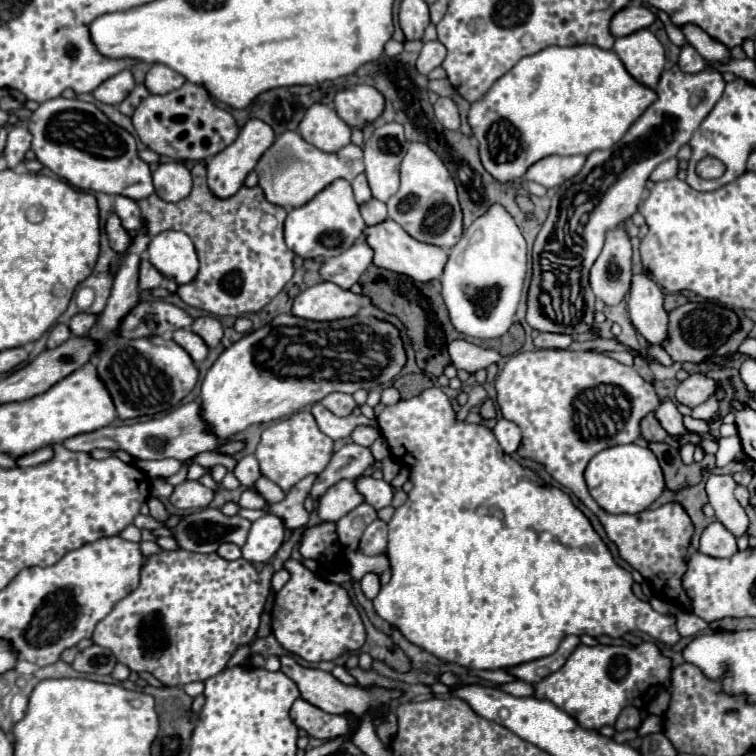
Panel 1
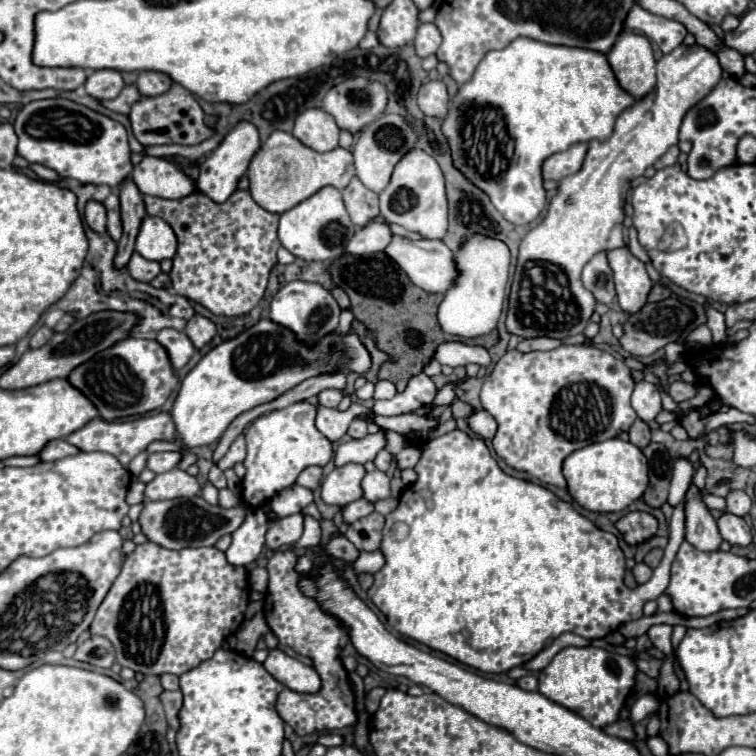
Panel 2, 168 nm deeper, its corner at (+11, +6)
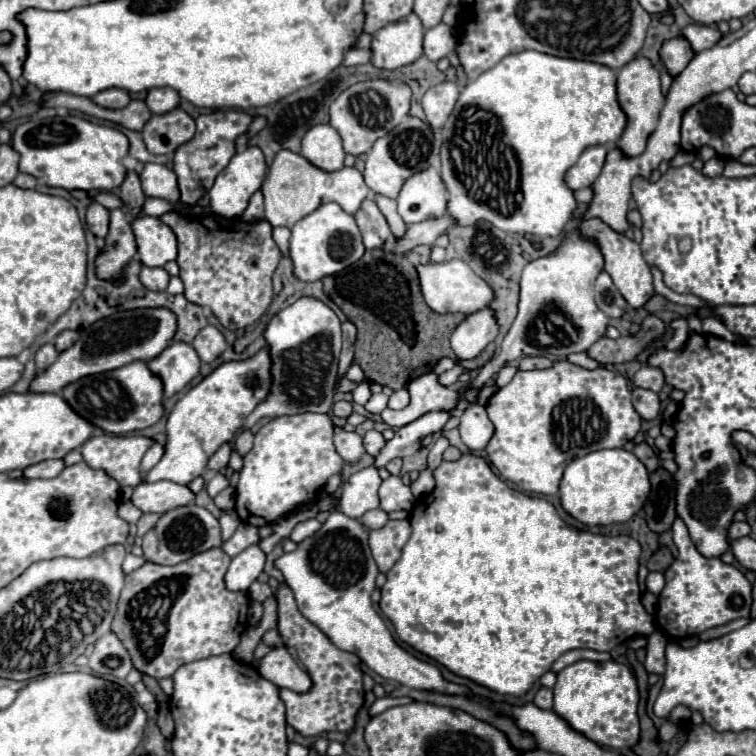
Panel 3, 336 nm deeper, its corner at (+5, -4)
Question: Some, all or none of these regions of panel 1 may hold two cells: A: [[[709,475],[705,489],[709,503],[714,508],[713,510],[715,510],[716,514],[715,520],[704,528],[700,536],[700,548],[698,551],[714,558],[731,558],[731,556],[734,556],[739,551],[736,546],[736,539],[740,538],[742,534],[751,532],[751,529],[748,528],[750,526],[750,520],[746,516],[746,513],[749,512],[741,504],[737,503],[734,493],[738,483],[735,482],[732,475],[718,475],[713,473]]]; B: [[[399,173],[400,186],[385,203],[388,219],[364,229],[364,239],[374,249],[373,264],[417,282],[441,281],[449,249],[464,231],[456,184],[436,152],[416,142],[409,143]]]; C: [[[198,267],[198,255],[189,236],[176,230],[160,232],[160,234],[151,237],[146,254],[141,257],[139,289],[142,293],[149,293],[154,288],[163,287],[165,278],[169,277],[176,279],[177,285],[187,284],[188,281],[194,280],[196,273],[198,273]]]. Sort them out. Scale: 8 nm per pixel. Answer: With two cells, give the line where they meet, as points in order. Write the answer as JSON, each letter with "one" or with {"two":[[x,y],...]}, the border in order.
{"A":{"two":[[714,520],[719,521],[736,538]]},"B":{"two":[[388,219],[393,219],[416,239],[448,249]]},"C":{"two":[[146,254],[147,259],[165,277]]}}

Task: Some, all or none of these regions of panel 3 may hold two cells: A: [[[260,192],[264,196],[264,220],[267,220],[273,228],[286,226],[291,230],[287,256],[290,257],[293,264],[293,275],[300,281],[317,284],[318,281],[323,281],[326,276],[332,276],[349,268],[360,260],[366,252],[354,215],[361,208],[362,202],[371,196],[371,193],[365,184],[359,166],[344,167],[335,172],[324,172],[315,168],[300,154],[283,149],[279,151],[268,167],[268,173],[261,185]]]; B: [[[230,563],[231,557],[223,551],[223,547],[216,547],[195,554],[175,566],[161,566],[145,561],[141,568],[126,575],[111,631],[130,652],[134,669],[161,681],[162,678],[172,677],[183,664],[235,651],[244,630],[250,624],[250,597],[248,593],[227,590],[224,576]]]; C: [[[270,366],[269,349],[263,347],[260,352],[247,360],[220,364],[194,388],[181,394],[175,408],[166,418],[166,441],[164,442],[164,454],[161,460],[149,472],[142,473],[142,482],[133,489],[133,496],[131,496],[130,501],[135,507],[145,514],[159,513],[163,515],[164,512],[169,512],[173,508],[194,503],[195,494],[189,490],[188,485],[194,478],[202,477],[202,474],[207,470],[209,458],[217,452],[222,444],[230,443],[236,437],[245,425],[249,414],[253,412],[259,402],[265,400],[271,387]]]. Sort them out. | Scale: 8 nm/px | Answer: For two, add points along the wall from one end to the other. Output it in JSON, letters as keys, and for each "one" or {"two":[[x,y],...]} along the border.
{"A":{"two":[[353,215],[336,203],[323,203],[299,219],[292,228]]},"B":"one","C":{"two":[[142,481],[164,479],[187,486]]}}

